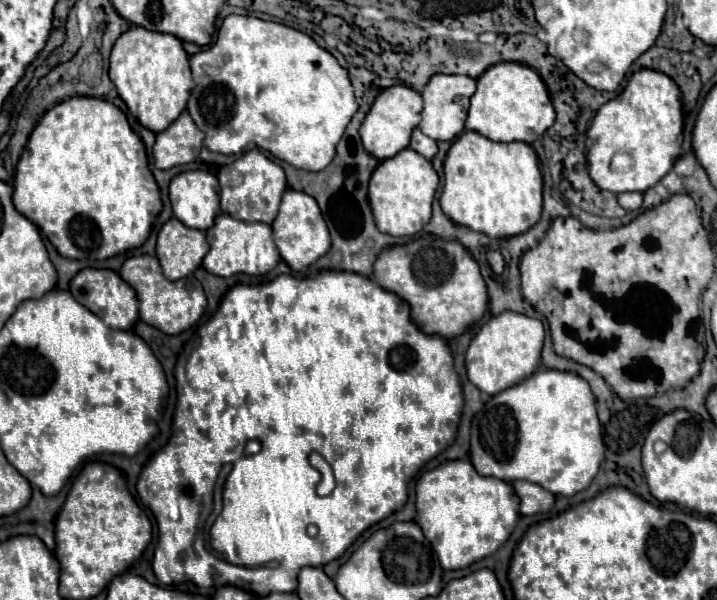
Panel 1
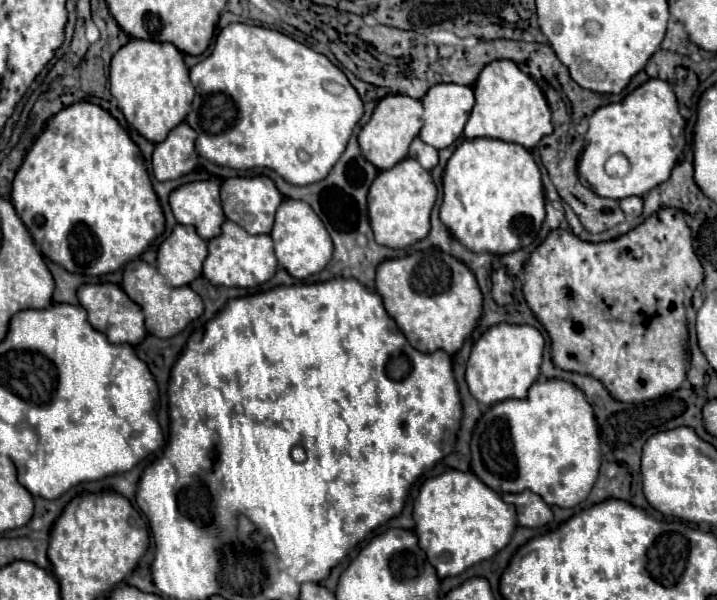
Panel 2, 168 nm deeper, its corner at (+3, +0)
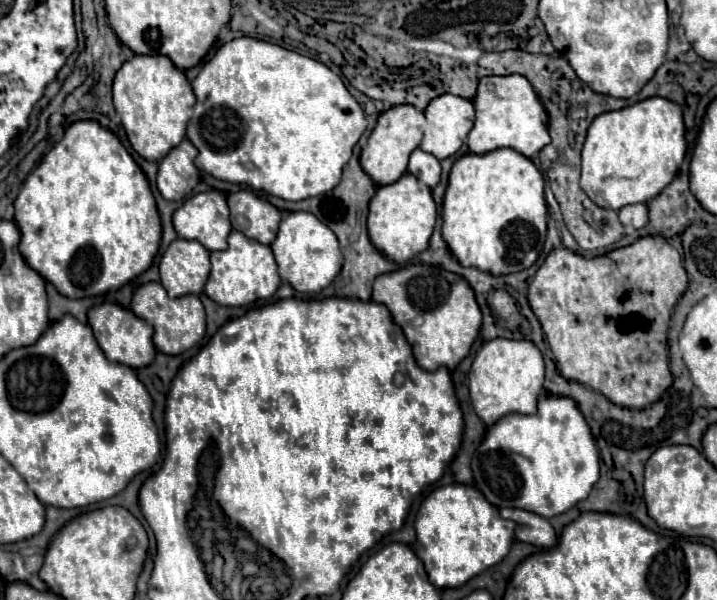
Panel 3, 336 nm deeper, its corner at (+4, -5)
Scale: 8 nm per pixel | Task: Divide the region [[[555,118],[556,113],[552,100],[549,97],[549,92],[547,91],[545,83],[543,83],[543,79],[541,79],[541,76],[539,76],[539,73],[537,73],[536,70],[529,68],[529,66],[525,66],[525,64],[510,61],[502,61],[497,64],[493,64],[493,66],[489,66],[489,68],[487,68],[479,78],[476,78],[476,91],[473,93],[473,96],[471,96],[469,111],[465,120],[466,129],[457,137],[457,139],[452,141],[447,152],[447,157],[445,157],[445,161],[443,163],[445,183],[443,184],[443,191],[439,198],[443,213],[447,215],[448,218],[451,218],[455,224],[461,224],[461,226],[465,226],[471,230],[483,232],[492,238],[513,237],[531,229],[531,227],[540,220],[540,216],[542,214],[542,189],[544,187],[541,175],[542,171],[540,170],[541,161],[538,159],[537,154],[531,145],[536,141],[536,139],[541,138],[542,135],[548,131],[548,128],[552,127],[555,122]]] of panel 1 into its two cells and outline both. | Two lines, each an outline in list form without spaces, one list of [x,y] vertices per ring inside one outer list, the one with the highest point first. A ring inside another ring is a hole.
[[[502,61],[489,66],[476,78],[476,91],[470,99],[465,128],[496,143],[518,141],[532,145],[552,127],[555,118],[552,100],[539,73],[525,64]]]
[[[465,129],[452,144],[443,163],[444,184],[439,198],[443,213],[455,224],[483,232],[492,238],[507,238],[526,232],[540,220],[543,178],[541,161],[530,144],[496,143],[479,132]]]

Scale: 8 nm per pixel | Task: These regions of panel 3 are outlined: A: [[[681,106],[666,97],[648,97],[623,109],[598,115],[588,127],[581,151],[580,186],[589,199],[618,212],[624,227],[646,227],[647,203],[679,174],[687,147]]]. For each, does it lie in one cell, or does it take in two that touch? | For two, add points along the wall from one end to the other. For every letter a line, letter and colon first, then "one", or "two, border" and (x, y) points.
A: two, border (645, 204), (643, 202), (625, 204), (618, 212)

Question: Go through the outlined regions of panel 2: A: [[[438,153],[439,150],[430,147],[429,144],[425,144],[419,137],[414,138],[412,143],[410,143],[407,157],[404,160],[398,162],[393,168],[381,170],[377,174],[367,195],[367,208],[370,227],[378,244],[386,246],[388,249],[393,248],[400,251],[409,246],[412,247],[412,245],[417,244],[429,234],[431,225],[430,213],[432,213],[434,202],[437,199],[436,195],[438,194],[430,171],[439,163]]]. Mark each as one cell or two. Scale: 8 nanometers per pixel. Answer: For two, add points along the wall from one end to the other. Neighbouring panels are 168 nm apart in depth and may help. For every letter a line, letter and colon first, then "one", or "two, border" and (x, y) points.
A: two, border (407, 157), (415, 159), (429, 171)

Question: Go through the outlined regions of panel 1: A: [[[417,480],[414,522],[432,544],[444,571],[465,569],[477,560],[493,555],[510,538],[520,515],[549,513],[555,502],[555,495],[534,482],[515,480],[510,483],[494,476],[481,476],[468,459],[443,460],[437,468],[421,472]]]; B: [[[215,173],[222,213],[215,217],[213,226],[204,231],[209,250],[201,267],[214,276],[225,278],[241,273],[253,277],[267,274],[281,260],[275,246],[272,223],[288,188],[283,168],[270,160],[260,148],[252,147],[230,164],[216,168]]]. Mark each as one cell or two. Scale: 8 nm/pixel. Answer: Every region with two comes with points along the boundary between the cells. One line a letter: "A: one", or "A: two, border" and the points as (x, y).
A: two, border (512, 483), (511, 485), (519, 502), (520, 514)
B: two, border (222, 213), (228, 213), (244, 221), (264, 221), (271, 225)

